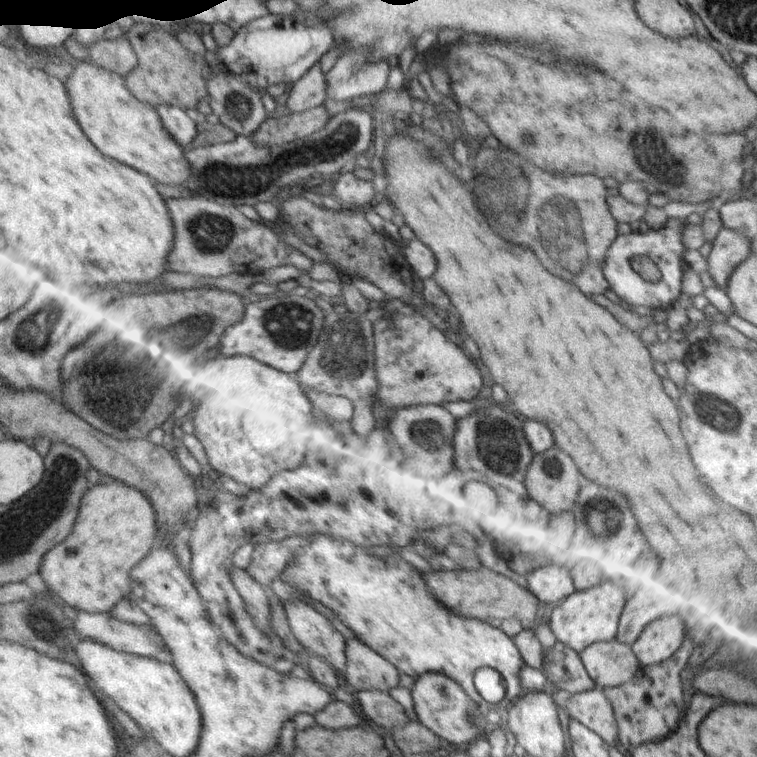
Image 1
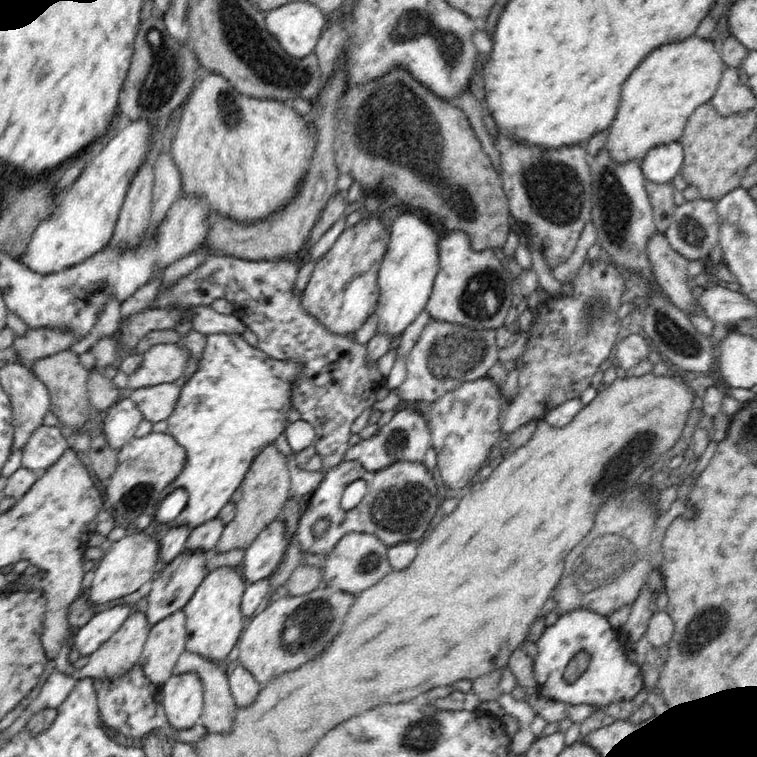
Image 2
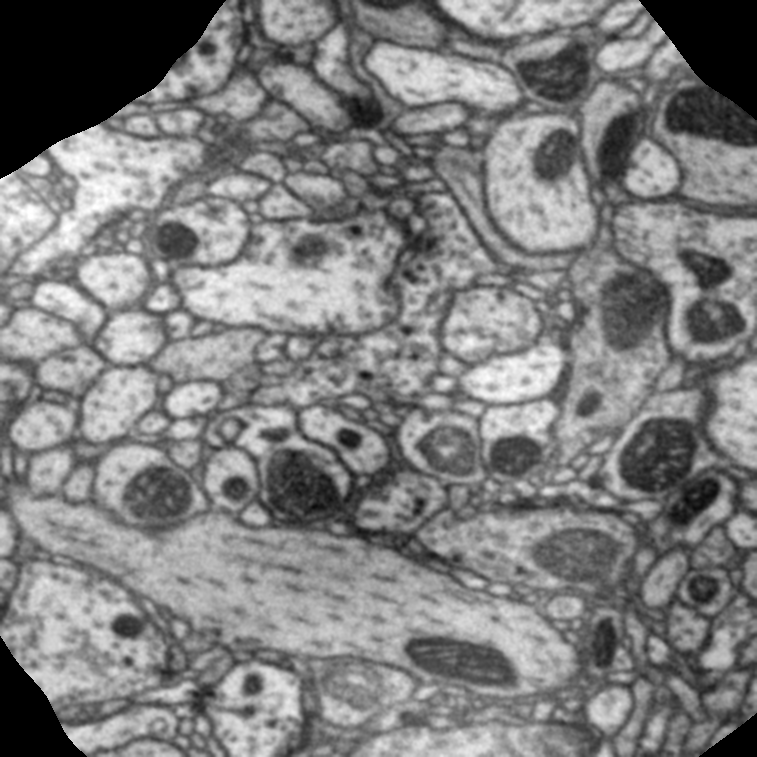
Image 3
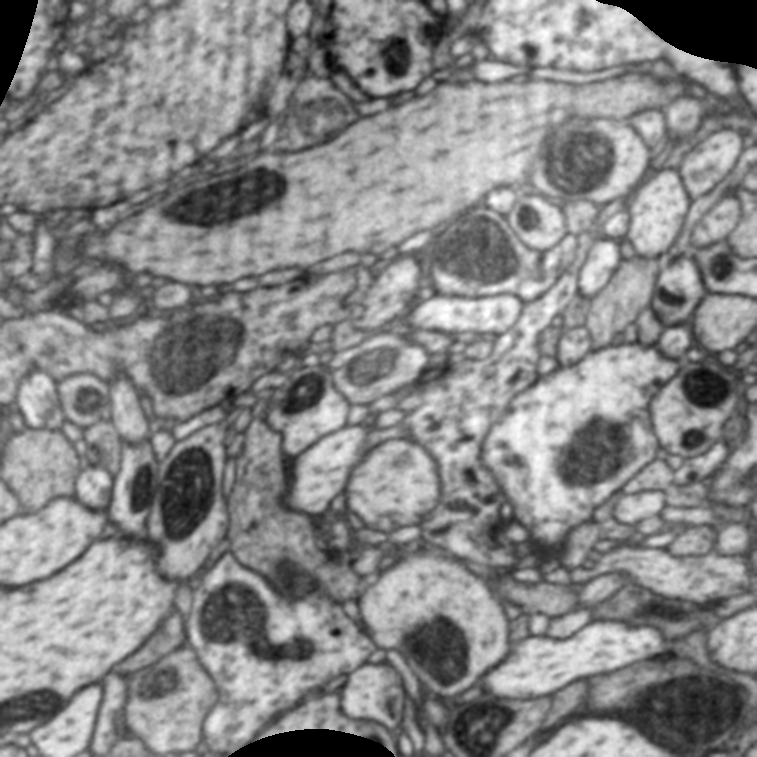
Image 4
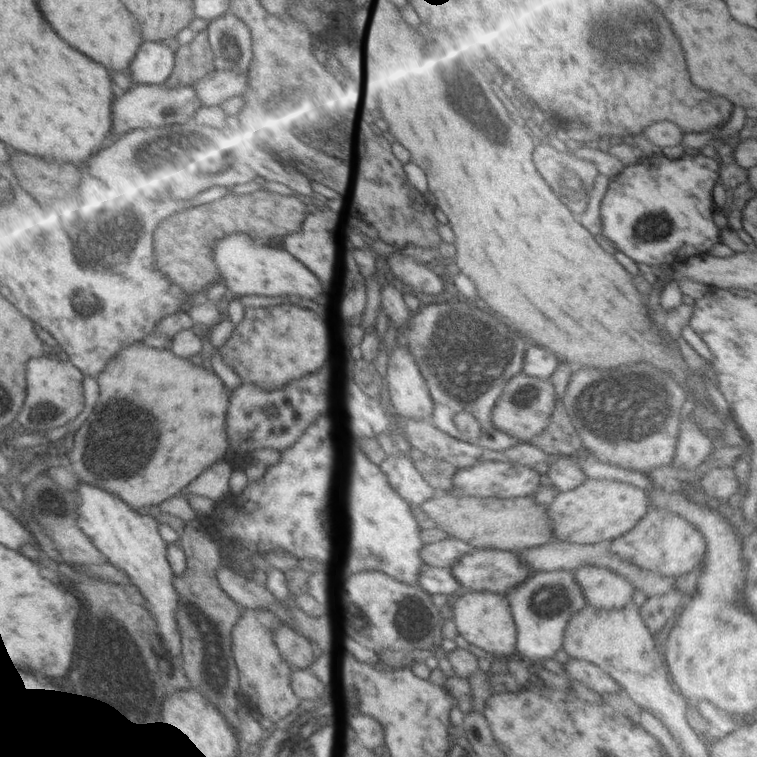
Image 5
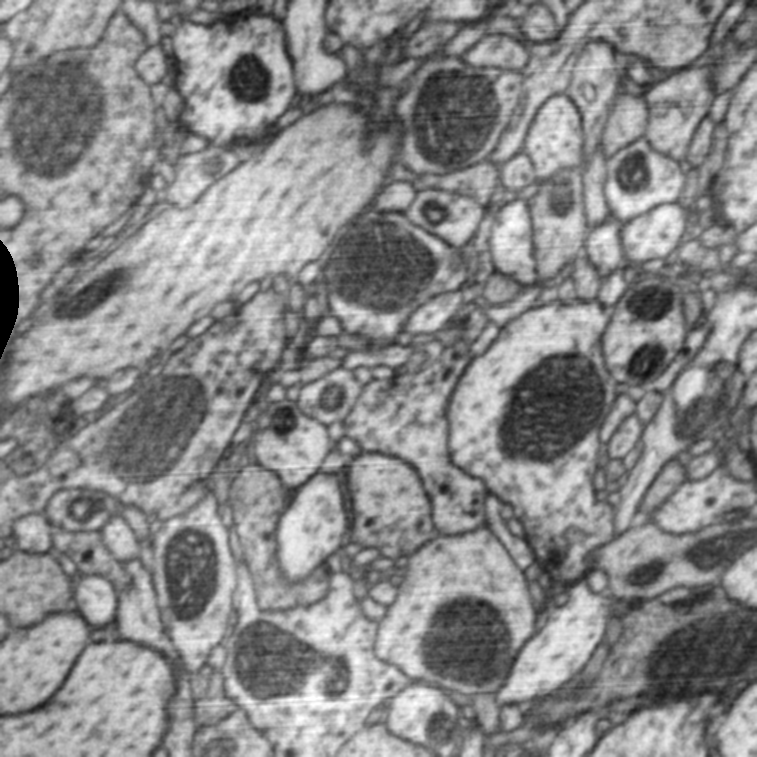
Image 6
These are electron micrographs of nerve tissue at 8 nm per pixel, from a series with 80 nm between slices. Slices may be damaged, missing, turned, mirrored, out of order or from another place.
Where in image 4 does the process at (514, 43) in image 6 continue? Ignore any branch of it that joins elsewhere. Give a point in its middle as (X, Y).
(651, 123)

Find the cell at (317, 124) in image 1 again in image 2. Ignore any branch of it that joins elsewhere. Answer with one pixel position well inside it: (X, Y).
(668, 269)

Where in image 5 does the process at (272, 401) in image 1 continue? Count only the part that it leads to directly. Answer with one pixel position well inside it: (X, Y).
(249, 267)

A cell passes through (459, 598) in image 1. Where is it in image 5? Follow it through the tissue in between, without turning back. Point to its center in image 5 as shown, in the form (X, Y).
(510, 524)

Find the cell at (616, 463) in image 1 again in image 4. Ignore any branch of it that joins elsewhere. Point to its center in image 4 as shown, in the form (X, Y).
(391, 177)

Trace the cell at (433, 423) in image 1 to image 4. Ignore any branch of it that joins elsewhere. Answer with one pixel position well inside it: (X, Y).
(496, 315)

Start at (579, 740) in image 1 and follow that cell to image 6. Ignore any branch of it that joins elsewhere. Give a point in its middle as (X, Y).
(638, 178)

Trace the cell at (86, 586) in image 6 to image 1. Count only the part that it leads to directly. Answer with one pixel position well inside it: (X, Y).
(180, 127)

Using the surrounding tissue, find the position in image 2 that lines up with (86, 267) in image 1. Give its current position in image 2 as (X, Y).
(493, 77)

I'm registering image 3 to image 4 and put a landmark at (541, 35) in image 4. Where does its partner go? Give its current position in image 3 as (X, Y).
(115, 630)

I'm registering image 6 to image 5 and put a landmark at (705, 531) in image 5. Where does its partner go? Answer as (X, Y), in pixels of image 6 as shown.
(582, 42)

